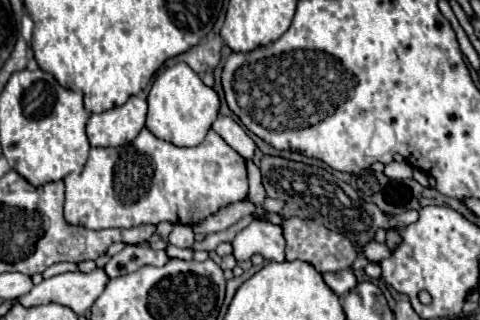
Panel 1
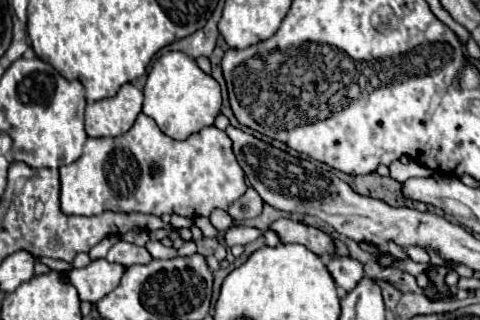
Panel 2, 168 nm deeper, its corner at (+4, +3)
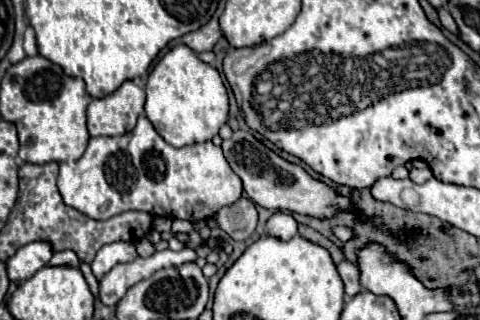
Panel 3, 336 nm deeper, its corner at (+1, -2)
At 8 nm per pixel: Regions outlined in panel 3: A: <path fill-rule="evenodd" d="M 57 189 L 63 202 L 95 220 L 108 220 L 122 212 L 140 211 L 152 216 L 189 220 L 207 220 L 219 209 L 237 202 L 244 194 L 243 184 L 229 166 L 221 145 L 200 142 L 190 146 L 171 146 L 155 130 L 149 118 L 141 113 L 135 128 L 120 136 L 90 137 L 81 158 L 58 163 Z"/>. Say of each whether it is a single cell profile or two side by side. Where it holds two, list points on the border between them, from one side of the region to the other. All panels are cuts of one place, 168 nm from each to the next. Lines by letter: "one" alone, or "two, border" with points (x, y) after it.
A: one

